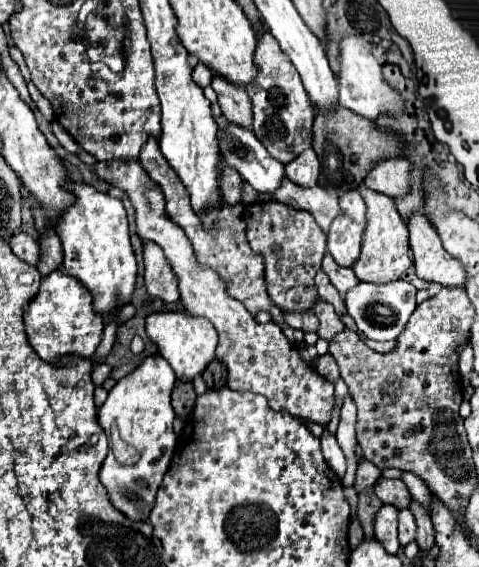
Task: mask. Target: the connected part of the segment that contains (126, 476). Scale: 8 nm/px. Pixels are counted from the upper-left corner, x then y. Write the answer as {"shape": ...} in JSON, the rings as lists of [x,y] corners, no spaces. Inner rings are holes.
{"shape":[[[160,355],[146,357],[136,371],[116,383],[96,415],[106,435],[112,435],[116,431],[124,443],[132,445],[138,451],[138,461],[134,465],[122,465],[116,461],[114,453],[110,453],[98,473],[114,509],[124,513],[132,521],[148,521],[148,515],[154,507],[156,491],[174,455],[176,433],[172,429],[174,409],[170,405],[174,383],[174,371]]]}

